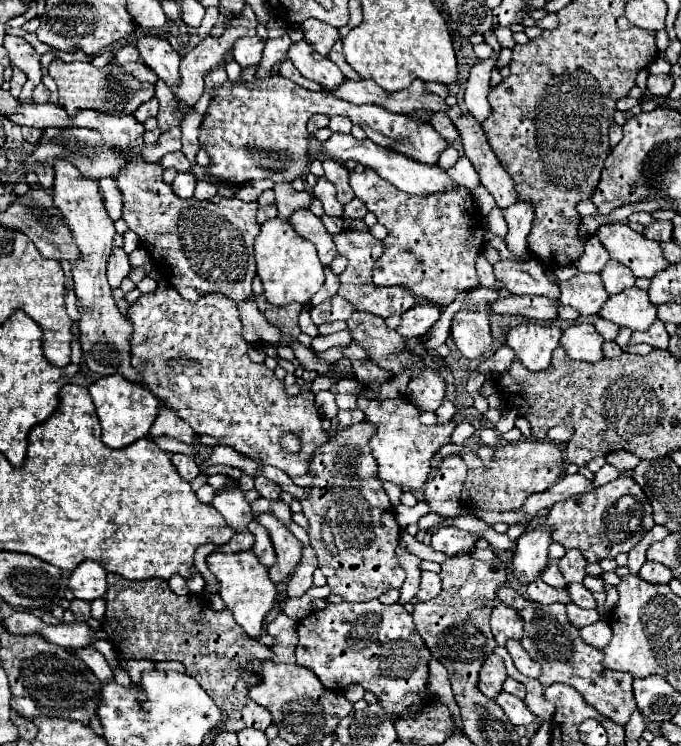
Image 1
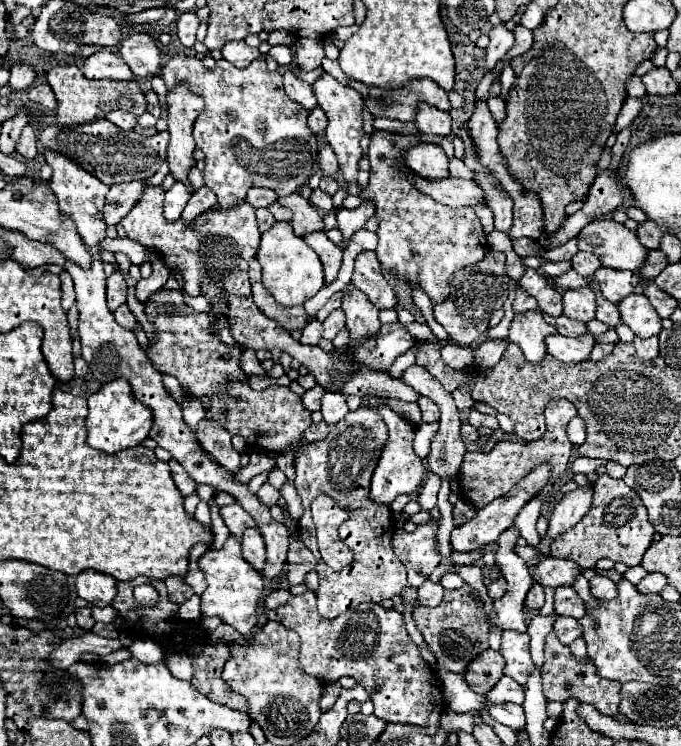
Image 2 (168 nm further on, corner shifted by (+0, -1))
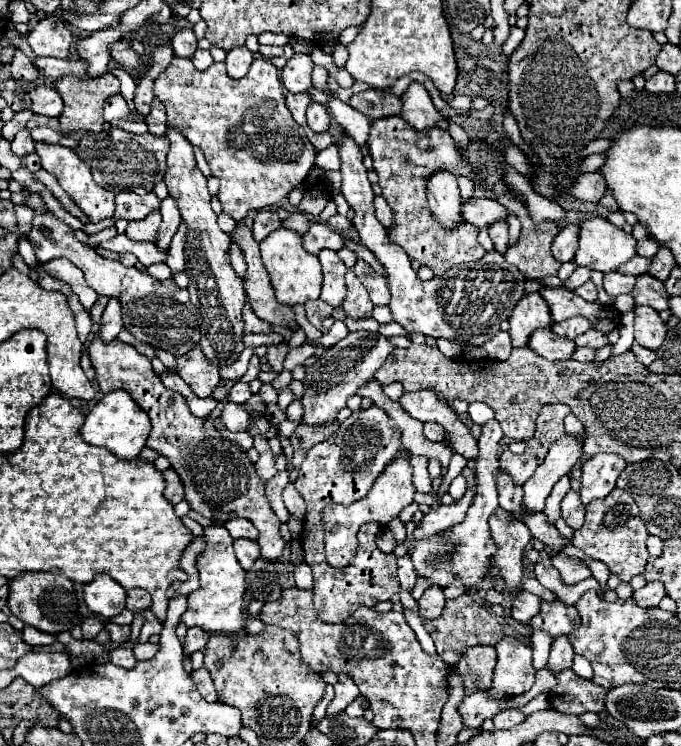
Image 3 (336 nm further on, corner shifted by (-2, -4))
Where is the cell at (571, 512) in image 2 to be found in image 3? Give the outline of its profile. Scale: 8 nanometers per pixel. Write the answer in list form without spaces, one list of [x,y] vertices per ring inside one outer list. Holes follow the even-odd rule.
[[[597,453],[589,457],[581,465],[583,489],[579,495],[581,495],[583,505],[587,505],[591,499],[607,497],[611,489],[615,489],[615,481],[625,469],[625,465],[627,463],[615,453]]]

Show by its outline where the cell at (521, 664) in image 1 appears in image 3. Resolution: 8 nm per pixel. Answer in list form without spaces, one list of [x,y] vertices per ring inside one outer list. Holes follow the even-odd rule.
[[[503,637],[497,645],[497,665],[489,695],[493,699],[507,699],[531,689],[535,669],[531,665],[531,647],[515,637]]]

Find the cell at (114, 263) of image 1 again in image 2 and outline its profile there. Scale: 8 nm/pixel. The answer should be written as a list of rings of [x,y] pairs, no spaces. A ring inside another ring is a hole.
[[[113,272],[107,278],[107,304],[111,310],[115,310],[119,304],[123,304],[127,298],[127,282],[121,272]]]

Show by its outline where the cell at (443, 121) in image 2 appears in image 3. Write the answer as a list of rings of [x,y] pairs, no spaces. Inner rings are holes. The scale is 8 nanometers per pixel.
[[[411,83],[401,97],[403,97],[401,99],[403,109],[401,109],[399,117],[405,119],[417,131],[421,131],[425,127],[435,127],[435,123],[443,119],[437,113],[435,105],[429,99],[429,93],[425,91],[425,87],[421,83]]]

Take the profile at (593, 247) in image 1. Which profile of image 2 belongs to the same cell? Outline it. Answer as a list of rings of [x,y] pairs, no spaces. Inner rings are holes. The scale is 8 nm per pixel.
[[[577,252],[571,258],[571,264],[573,264],[573,270],[577,270],[577,274],[593,276],[595,270],[601,266],[601,260],[593,252]]]

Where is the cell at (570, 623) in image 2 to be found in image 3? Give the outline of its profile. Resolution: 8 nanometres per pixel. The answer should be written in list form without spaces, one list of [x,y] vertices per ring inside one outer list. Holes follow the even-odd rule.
[[[555,639],[553,647],[551,647],[551,655],[549,655],[549,663],[547,667],[551,667],[549,671],[553,675],[565,671],[565,669],[571,669],[573,665],[573,647],[569,643],[569,639]]]

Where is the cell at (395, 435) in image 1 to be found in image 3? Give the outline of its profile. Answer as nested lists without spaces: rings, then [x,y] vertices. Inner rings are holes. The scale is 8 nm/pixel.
[[[399,457],[395,461],[389,463],[389,467],[379,475],[379,479],[373,483],[371,491],[361,499],[355,501],[349,507],[343,505],[335,505],[335,507],[327,507],[327,511],[323,513],[323,527],[325,527],[325,553],[327,553],[327,561],[333,567],[345,567],[347,561],[351,561],[351,555],[355,555],[355,535],[359,531],[359,527],[363,523],[379,523],[381,527],[385,527],[391,519],[395,519],[409,503],[413,503],[413,495],[415,495],[415,487],[411,483],[411,465],[407,457]]]

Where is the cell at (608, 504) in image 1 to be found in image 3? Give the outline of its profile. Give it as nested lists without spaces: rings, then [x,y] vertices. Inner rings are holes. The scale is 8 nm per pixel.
[[[615,487],[607,497],[603,499],[593,499],[587,505],[587,515],[585,523],[581,529],[573,533],[573,545],[579,547],[585,555],[591,559],[603,561],[613,575],[617,575],[621,581],[631,581],[635,575],[643,573],[643,567],[649,559],[645,539],[647,539],[647,529],[643,519],[639,517],[637,503],[627,495],[627,491]]]

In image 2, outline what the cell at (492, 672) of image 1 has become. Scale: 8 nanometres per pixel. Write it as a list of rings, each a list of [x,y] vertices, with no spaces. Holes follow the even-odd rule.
[[[485,650],[469,664],[465,682],[471,686],[473,692],[487,694],[501,680],[503,668],[505,668],[503,656],[495,650]]]

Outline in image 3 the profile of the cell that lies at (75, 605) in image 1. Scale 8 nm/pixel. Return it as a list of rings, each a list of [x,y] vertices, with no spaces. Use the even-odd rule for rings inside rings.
[[[89,617],[89,619],[85,619],[83,621],[83,625],[81,625],[81,629],[83,629],[83,635],[85,635],[85,639],[95,639],[97,637],[97,633],[103,629],[103,621],[101,619],[97,619],[97,617]]]

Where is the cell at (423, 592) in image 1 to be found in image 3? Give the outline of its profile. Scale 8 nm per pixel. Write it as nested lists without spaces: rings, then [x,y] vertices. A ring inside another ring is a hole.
[[[429,587],[419,599],[419,617],[421,619],[437,619],[445,607],[443,589]]]

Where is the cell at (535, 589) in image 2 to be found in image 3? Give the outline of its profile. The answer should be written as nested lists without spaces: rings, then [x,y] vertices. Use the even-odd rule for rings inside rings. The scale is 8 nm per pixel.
[[[519,591],[511,603],[511,617],[519,623],[527,623],[527,619],[531,619],[531,615],[535,615],[535,611],[539,611],[539,599],[535,599],[535,595],[527,593],[527,591]]]

